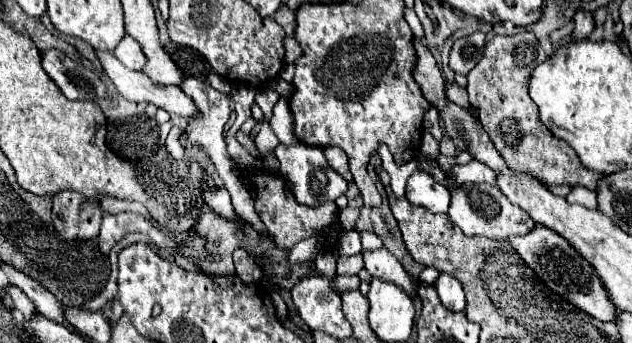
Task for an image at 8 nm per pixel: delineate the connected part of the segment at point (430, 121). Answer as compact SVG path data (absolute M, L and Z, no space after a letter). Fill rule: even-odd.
M434 107L426 113L422 127L424 127L424 131L428 131L436 141L442 141L442 127L440 127L440 119L438 119L438 111L436 111Z

